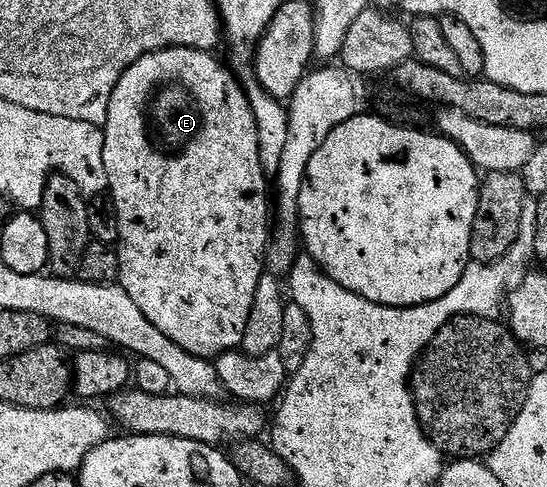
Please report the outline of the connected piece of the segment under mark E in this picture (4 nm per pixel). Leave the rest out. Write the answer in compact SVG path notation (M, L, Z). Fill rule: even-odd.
M184 46L158 50L141 56L141 60L137 60L137 64L130 66L121 76L117 88L113 88L113 96L109 100L107 124L102 127L105 140L107 190L117 208L119 225L118 285L123 286L125 292L129 292L133 304L137 304L137 308L145 312L145 320L149 320L153 328L158 328L162 334L169 336L173 344L181 344L185 352L208 360L220 358L221 355L242 347L245 324L249 324L249 312L253 310L253 296L257 296L257 284L265 273L265 259L269 245L269 230L267 234L269 178L261 168L257 120L247 99L246 89L235 83L234 76L230 74L232 71L226 65L223 67L215 57L214 53Z

